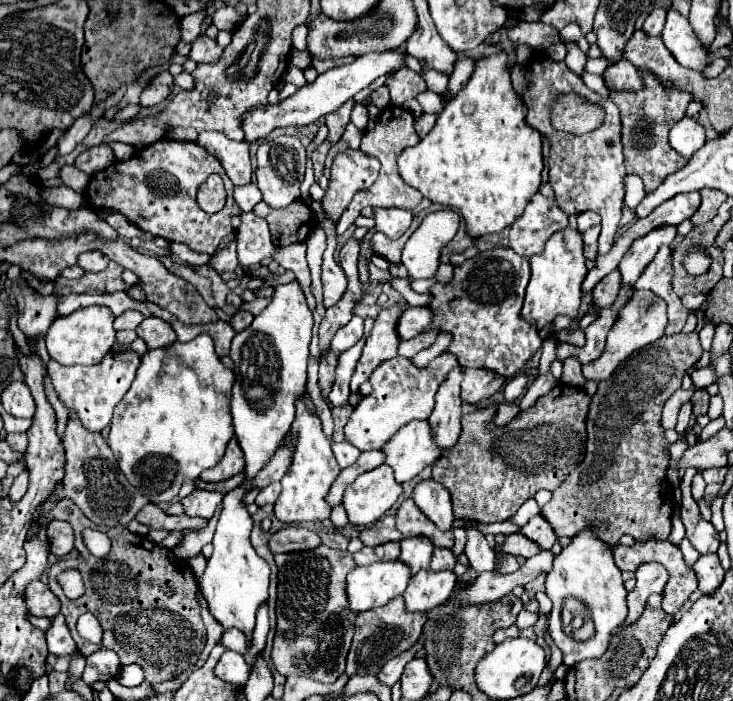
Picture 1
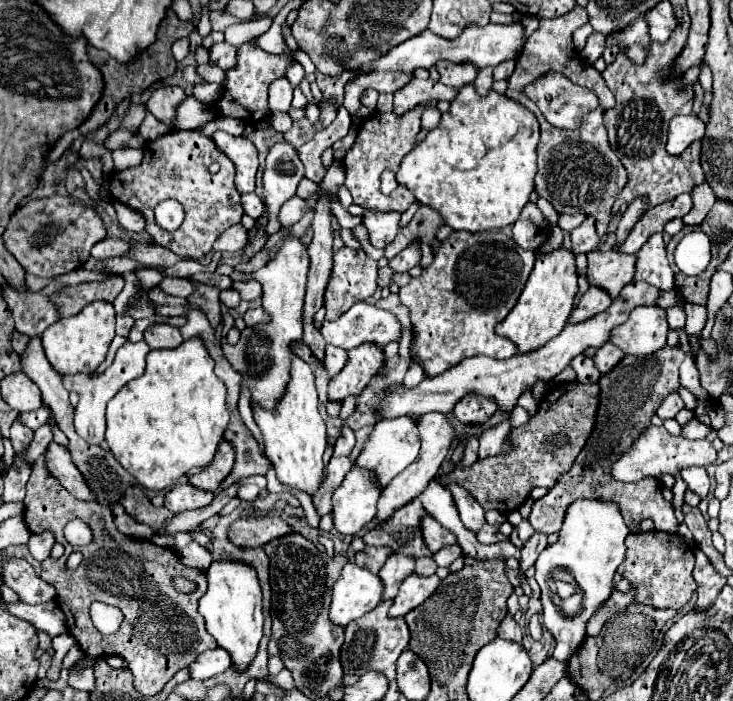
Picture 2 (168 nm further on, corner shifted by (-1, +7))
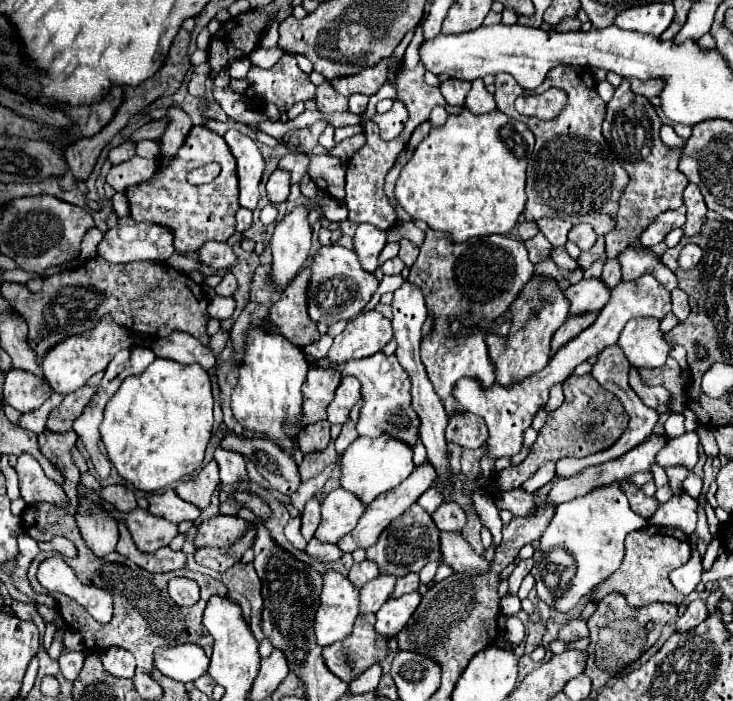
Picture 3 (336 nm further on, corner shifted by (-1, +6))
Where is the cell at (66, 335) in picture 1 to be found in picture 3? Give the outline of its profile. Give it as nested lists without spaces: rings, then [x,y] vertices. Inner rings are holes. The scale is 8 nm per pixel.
[[[104,317],[92,331],[68,337],[62,343],[58,343],[54,349],[50,349],[46,353],[46,357],[42,359],[42,373],[44,373],[44,377],[50,383],[50,387],[52,387],[54,393],[68,395],[68,393],[74,393],[76,389],[84,387],[86,381],[94,373],[104,371],[106,365],[112,361],[112,357],[118,351],[132,347],[132,343],[134,341],[132,341],[132,333],[130,331],[122,329],[110,317]]]

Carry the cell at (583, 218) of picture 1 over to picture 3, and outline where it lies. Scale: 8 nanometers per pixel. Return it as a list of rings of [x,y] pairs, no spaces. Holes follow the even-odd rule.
[[[544,217],[544,219],[538,219],[536,223],[538,223],[538,231],[540,231],[554,247],[562,247],[562,245],[568,241],[566,235],[568,235],[572,223],[562,221],[562,219],[546,219],[546,217]]]

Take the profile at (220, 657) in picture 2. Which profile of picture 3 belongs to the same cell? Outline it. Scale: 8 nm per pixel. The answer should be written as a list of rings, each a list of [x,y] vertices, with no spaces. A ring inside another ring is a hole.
[[[194,643],[172,645],[166,649],[158,649],[158,653],[154,653],[154,667],[162,671],[166,677],[182,683],[196,681],[198,677],[206,675],[208,665],[210,659],[200,649],[200,645]]]

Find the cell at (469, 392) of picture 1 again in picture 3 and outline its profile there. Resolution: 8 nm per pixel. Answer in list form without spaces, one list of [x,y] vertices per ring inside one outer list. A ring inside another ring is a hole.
[[[458,413],[448,421],[446,441],[464,449],[478,449],[486,443],[488,429],[484,419],[474,413]]]

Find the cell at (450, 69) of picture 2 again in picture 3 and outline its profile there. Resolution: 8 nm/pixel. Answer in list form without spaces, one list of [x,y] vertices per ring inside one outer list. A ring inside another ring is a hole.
[[[448,79],[440,85],[440,91],[448,105],[464,105],[464,99],[466,99],[470,87],[472,87],[472,83],[466,83],[460,79]]]

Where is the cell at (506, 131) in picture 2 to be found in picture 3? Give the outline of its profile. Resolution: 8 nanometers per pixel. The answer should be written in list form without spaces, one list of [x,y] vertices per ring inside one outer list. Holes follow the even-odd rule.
[[[462,109],[458,117],[448,117],[442,127],[430,131],[430,135],[418,145],[412,159],[402,167],[402,173],[396,181],[396,199],[406,209],[412,219],[428,223],[434,231],[444,231],[454,243],[468,241],[470,237],[486,235],[506,235],[518,221],[526,205],[526,167],[534,147],[532,131],[504,113],[492,111],[484,115],[472,115],[468,109]]]

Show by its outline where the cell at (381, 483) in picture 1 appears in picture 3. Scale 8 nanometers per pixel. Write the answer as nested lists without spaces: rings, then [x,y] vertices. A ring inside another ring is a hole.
[[[342,487],[334,489],[322,501],[322,521],[314,537],[322,543],[338,543],[340,537],[348,535],[356,527],[364,509],[366,507],[358,501],[356,495],[344,491]]]

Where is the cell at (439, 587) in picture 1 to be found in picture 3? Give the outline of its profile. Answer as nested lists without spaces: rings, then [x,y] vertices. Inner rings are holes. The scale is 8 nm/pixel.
[[[418,591],[402,595],[398,599],[388,599],[386,605],[382,605],[380,611],[376,613],[376,625],[374,625],[376,633],[382,637],[394,637],[412,617],[416,607],[420,605],[420,599],[422,597]]]

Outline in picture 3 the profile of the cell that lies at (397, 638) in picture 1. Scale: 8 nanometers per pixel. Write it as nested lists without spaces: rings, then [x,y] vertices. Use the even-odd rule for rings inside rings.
[[[360,615],[358,621],[354,623],[354,629],[352,633],[344,639],[344,641],[338,641],[330,647],[324,649],[324,661],[326,661],[326,667],[342,681],[350,683],[352,679],[356,679],[358,675],[362,675],[370,665],[374,663],[380,663],[384,661],[384,657],[388,655],[388,649],[386,649],[386,637],[380,637],[376,631],[374,631],[374,615]]]

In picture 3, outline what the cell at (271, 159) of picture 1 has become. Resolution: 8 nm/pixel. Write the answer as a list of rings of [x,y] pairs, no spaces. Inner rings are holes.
[[[276,169],[266,183],[266,193],[268,193],[268,199],[272,201],[272,205],[284,203],[290,195],[290,173]]]

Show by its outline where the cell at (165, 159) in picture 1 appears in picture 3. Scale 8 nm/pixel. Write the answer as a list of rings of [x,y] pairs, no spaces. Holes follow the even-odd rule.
[[[204,125],[192,127],[186,143],[178,151],[178,155],[168,163],[168,167],[158,169],[156,175],[140,185],[134,185],[126,191],[130,203],[130,217],[134,221],[152,221],[172,229],[174,233],[174,249],[178,253],[194,253],[206,241],[226,241],[234,233],[236,211],[238,205],[238,177],[236,177],[236,161],[230,153],[224,137],[206,129]],[[210,161],[222,165],[220,175],[208,185],[190,185],[186,181],[188,171],[202,167]]]

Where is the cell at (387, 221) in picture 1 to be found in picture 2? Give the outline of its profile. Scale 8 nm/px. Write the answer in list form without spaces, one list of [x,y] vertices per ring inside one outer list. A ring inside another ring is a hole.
[[[364,212],[364,226],[370,232],[370,242],[378,248],[384,248],[394,240],[400,230],[400,212]]]

